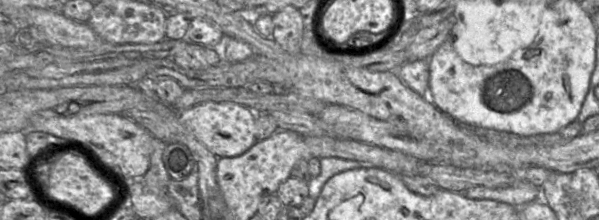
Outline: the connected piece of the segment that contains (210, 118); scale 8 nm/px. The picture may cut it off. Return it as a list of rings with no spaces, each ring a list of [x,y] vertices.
[[[207,101],[178,112],[195,137],[218,158],[239,156],[260,141],[256,137],[256,123],[262,113],[236,102]]]

